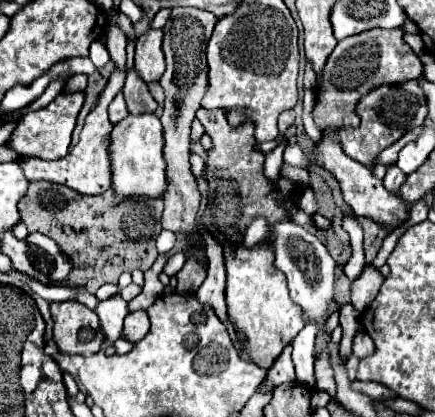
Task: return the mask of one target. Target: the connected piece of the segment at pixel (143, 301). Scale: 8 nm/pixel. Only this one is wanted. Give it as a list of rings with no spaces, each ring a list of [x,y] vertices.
[[[160,254],[152,267],[144,273],[144,286],[141,293],[128,303],[128,311],[149,308],[164,291],[164,285],[159,280],[159,275],[163,271],[169,256]]]

